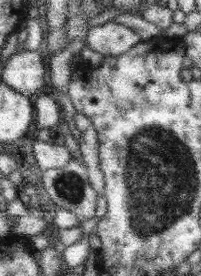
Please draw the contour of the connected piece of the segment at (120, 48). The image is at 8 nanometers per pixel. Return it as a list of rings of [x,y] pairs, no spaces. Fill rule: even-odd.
[[[109,21],[92,27],[92,31],[86,39],[86,47],[102,53],[105,57],[110,55],[114,57],[129,53],[143,40],[142,36],[130,26]]]

